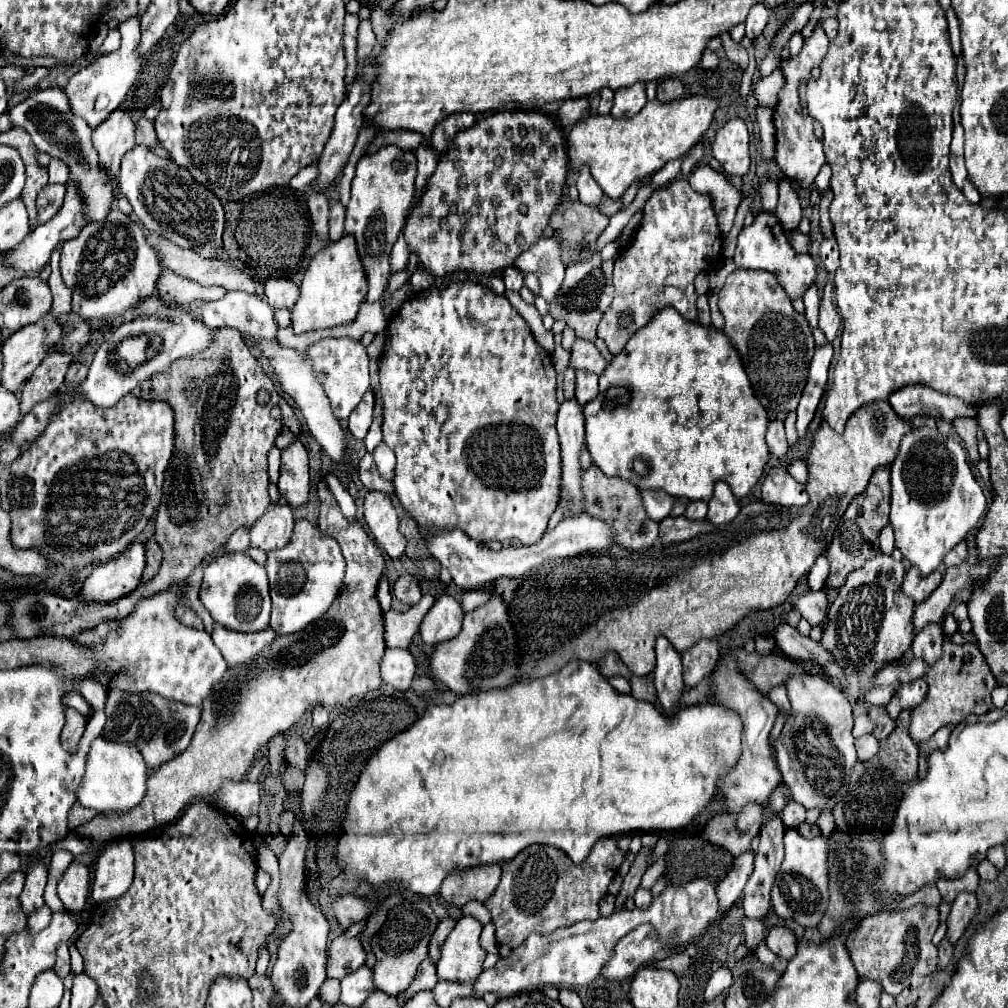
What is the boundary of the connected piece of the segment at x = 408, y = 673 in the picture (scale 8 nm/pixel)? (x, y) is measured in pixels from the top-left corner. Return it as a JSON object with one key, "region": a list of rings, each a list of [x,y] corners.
{"region":[[[386,647],[384,657],[382,657],[382,669],[380,669],[384,683],[388,683],[400,691],[406,691],[406,689],[410,689],[410,681],[412,681],[414,673],[416,673],[416,663],[408,649]]]}

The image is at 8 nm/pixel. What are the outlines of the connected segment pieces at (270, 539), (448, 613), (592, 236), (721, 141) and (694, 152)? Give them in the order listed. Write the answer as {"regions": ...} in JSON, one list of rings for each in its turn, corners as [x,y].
{"regions":[[[[272,505],[250,527],[252,547],[260,547],[264,551],[272,551],[272,549],[284,547],[290,541],[292,527],[294,527],[292,509],[288,505]]],[[[442,595],[440,599],[436,599],[432,609],[422,619],[420,635],[424,643],[438,645],[460,633],[462,619],[464,619],[462,605],[452,595]]],[[[566,199],[556,207],[548,225],[554,229],[554,237],[564,237],[564,241],[568,241],[568,249],[564,249],[564,265],[570,265],[588,261],[596,253],[596,241],[606,229],[608,217],[602,215],[598,207]]],[[[730,119],[724,127],[716,131],[712,143],[712,155],[726,173],[730,175],[746,175],[750,167],[750,153],[748,153],[748,127],[742,119]]],[[[698,142],[693,149],[687,154],[682,163],[681,171],[683,174],[689,174],[698,165],[704,155],[703,142]]]]}

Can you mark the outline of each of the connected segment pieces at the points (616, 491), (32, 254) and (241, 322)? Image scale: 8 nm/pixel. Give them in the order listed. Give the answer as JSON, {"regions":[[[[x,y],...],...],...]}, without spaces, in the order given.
{"regions":[[[[592,465],[582,473],[582,487],[586,495],[586,513],[590,517],[600,517],[600,521],[608,521],[612,525],[612,533],[616,533],[618,545],[632,551],[654,545],[658,539],[658,523],[644,513],[640,491],[632,483],[618,477],[608,477],[596,465]]],[[[72,183],[66,185],[66,199],[64,199],[64,205],[62,209],[46,223],[38,225],[34,231],[28,233],[28,237],[12,251],[8,251],[2,259],[2,265],[8,265],[8,267],[14,267],[18,271],[26,271],[26,273],[38,273],[44,269],[44,265],[50,261],[50,255],[52,255],[52,249],[54,245],[66,241],[66,239],[74,239],[84,227],[84,217],[82,217],[82,203],[80,203],[80,195],[76,193],[76,187]]],[[[228,291],[218,301],[202,303],[200,319],[210,327],[232,327],[262,337],[276,337],[278,329],[270,305],[246,291]]]]}

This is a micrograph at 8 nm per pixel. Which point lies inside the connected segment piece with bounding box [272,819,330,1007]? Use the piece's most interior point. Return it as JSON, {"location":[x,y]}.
{"location":[300,970]}

